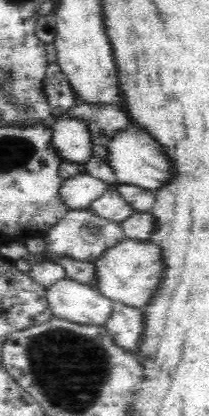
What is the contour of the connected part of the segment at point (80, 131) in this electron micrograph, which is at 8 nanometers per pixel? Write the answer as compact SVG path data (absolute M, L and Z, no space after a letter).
M61 116L51 130L52 145L61 158L84 165L93 149L88 126L80 118Z

